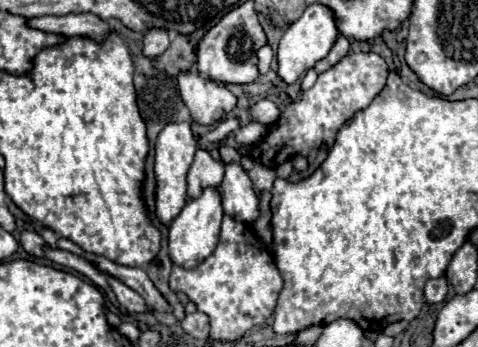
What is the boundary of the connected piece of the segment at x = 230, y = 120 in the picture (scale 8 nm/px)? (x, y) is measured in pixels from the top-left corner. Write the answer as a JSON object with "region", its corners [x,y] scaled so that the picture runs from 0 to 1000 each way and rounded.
{"region":[[[473,337],[462,346],[444,378],[423,392],[414,415],[431,432],[439,412],[464,409],[481,383],[502,366],[502,346],[496,337]]]}

